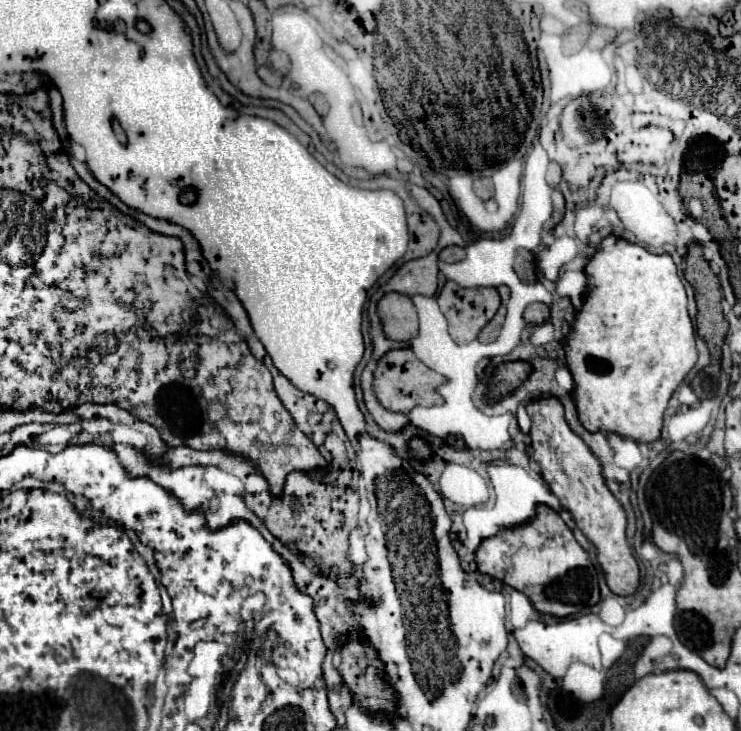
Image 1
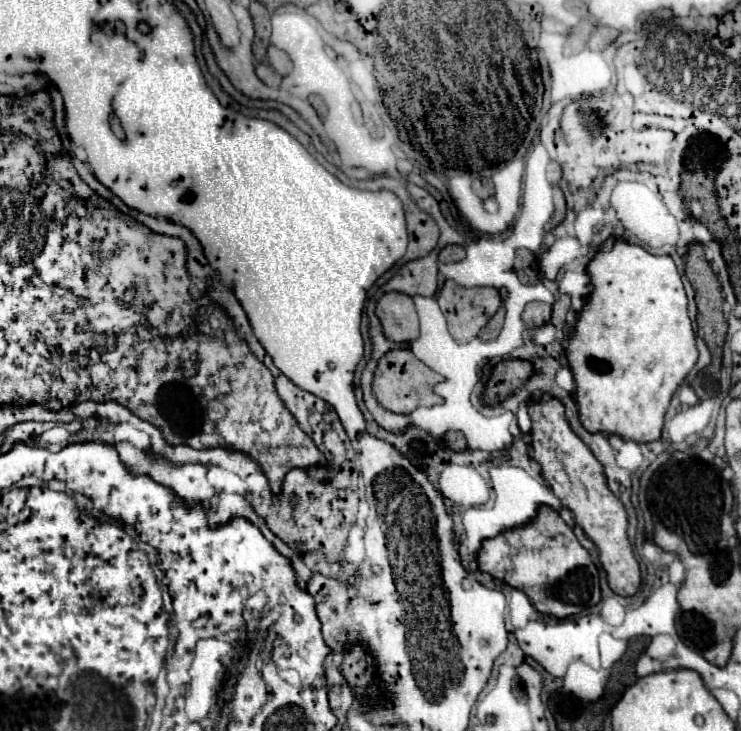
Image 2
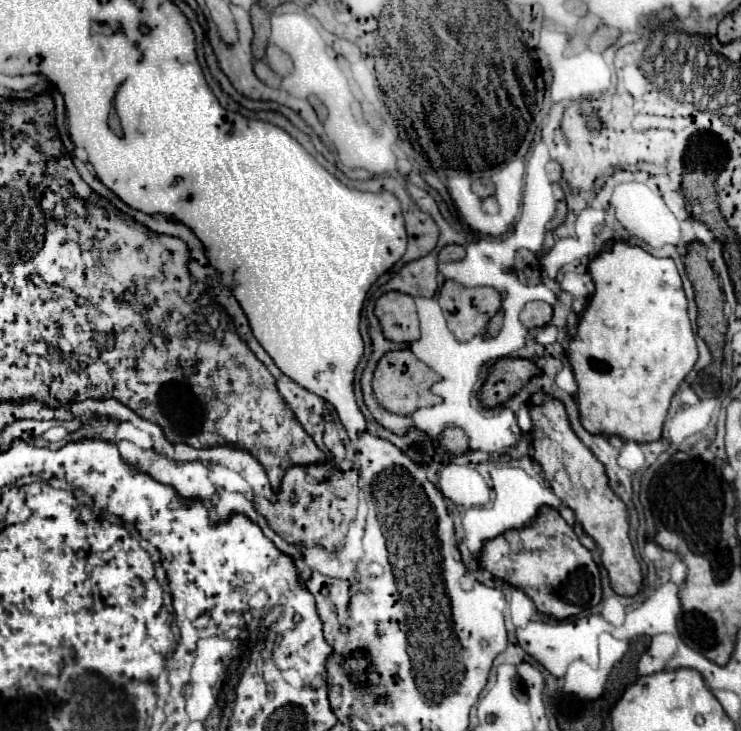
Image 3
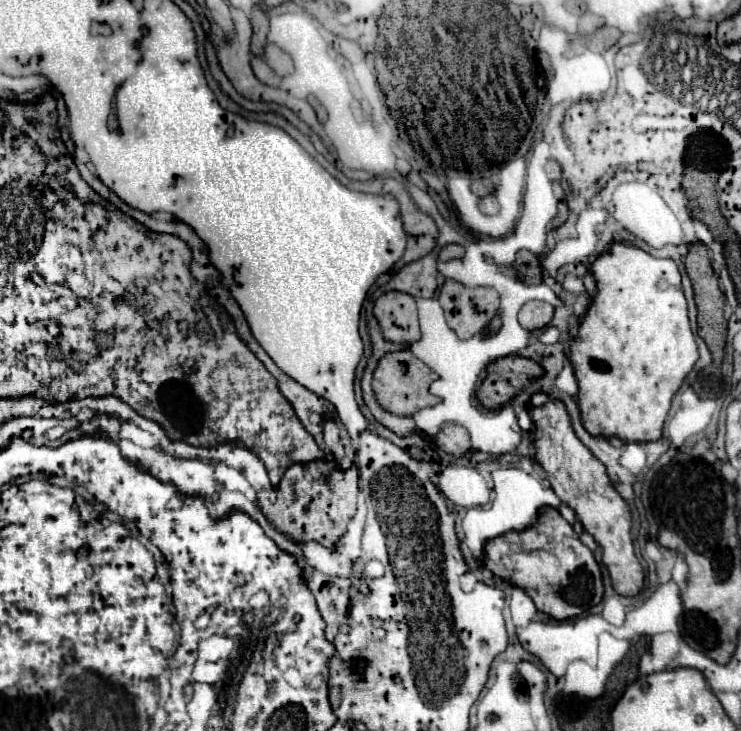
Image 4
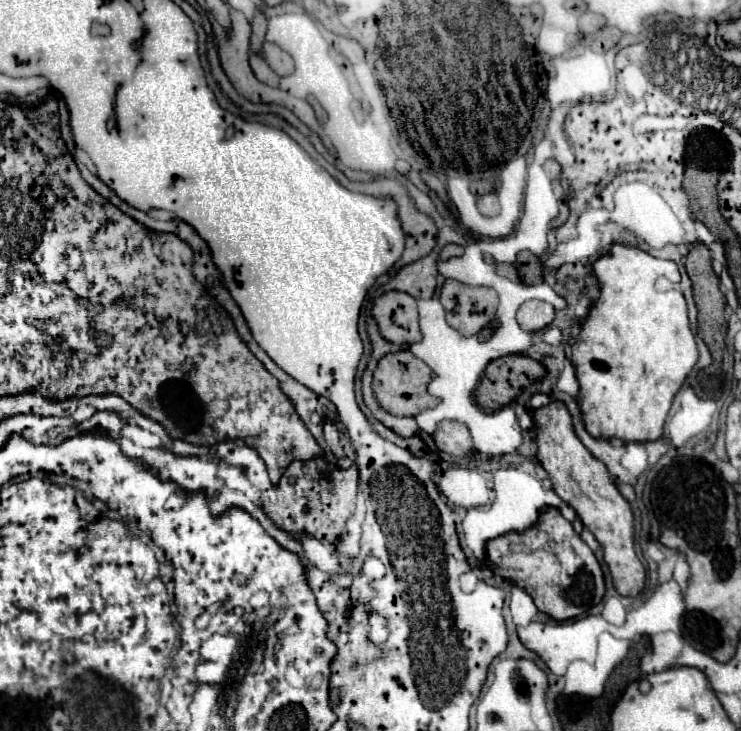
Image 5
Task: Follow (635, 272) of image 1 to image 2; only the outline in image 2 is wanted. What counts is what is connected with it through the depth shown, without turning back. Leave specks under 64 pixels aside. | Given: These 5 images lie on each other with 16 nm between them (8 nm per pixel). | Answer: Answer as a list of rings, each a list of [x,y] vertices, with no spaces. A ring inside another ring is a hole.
[[[608,238],[588,262],[592,294],[578,312],[574,332],[566,346],[566,360],[574,374],[580,422],[588,432],[618,434],[634,442],[654,442],[660,438],[664,412],[674,390],[698,360],[692,322],[686,310],[686,292],[670,256],[654,256],[638,244]]]

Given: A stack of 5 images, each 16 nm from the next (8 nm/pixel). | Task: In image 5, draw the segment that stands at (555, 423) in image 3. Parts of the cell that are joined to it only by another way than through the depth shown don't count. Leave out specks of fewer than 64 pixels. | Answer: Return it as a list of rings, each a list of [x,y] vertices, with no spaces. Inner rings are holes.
[[[550,402],[530,412],[536,424],[536,460],[548,472],[554,492],[576,510],[582,524],[594,534],[604,550],[604,562],[610,568],[612,584],[620,596],[636,596],[644,588],[646,572],[642,562],[636,558],[632,542],[632,510],[628,502],[616,492],[612,478],[604,464],[596,460],[588,448],[578,440],[572,428],[570,414],[562,402]]]

